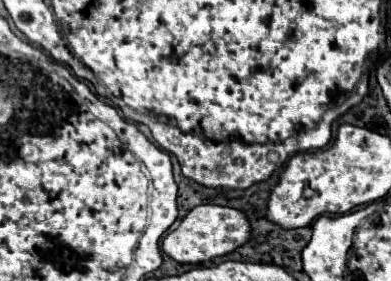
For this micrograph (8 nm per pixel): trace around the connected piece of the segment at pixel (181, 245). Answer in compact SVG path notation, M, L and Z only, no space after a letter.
M199 205L193 207L179 227L165 237L163 251L179 263L203 263L235 251L249 239L249 235L251 227L241 211L219 205Z

